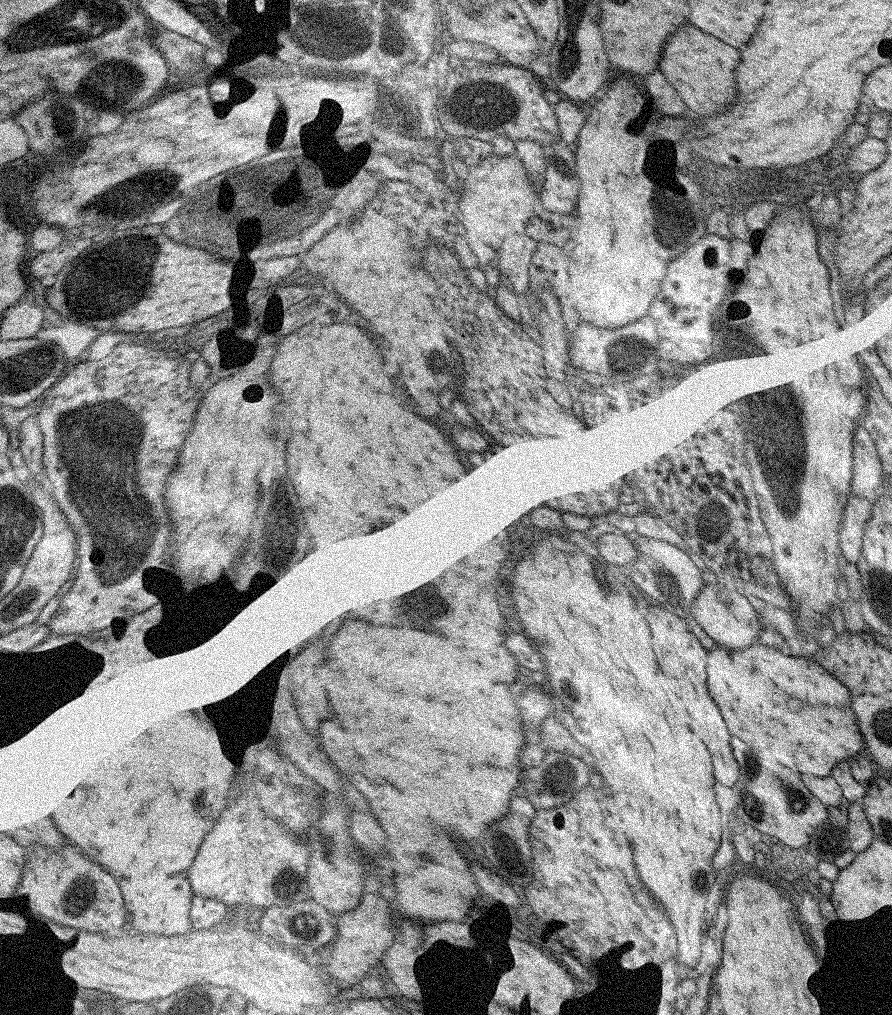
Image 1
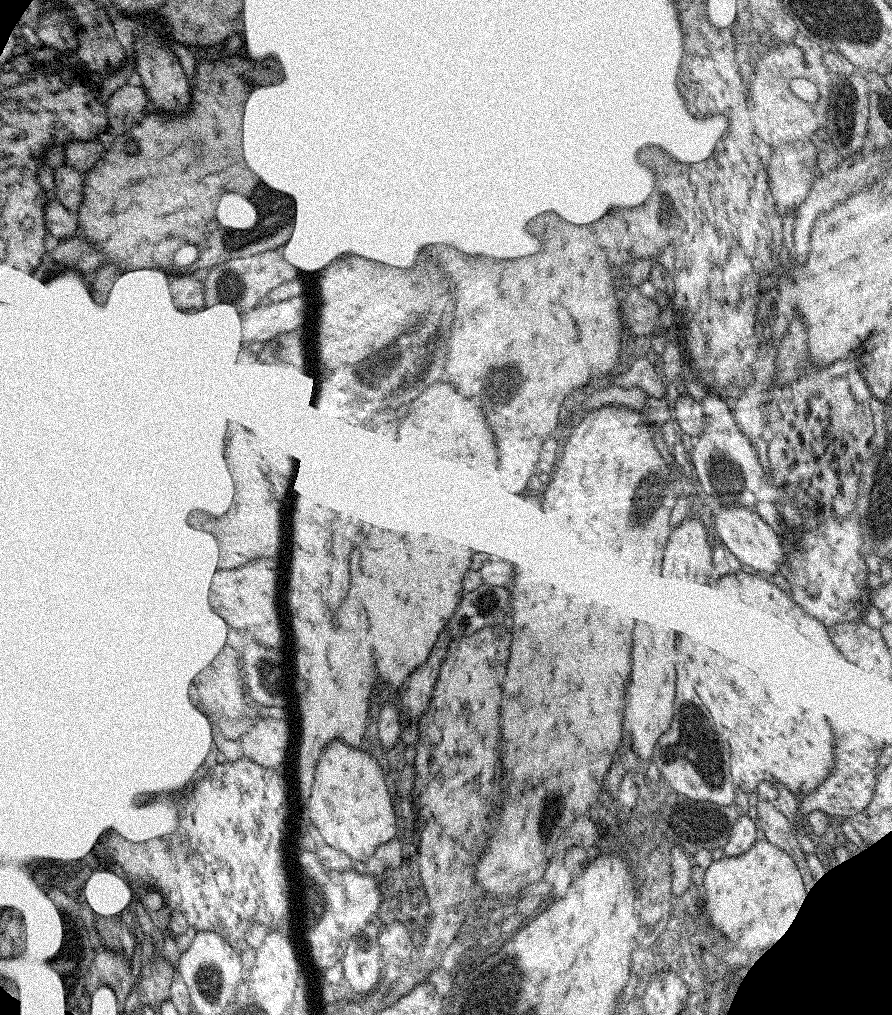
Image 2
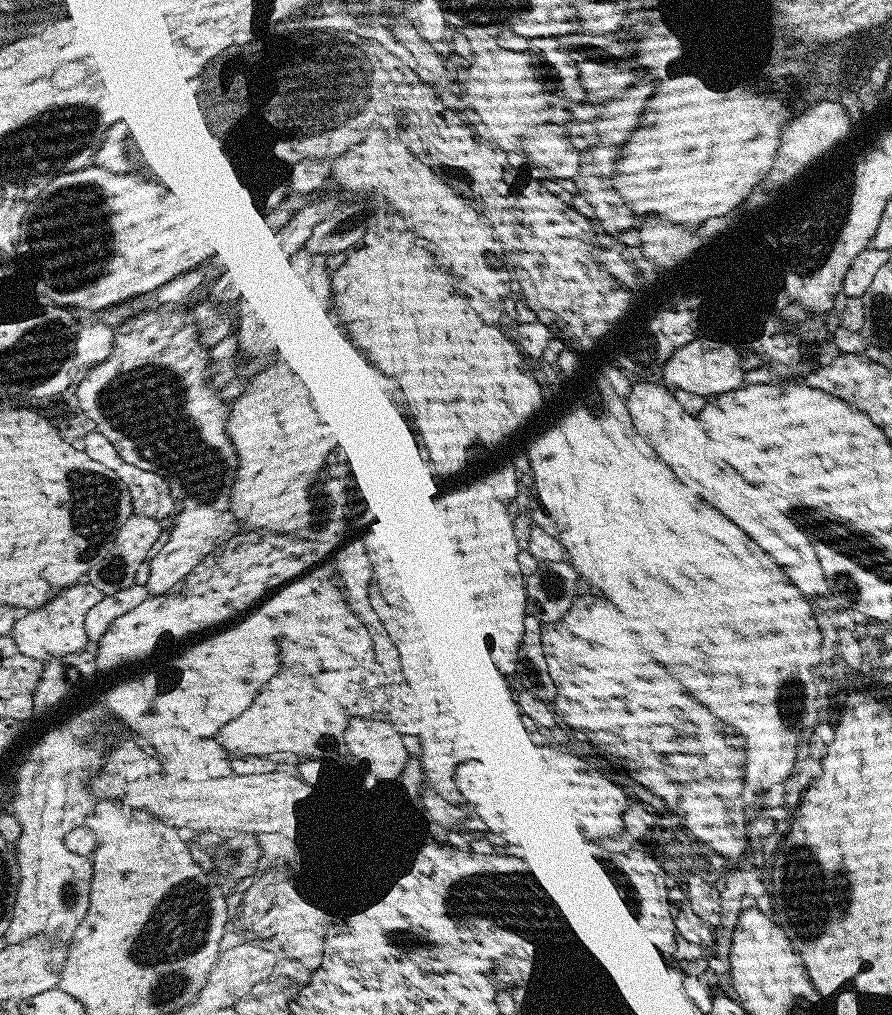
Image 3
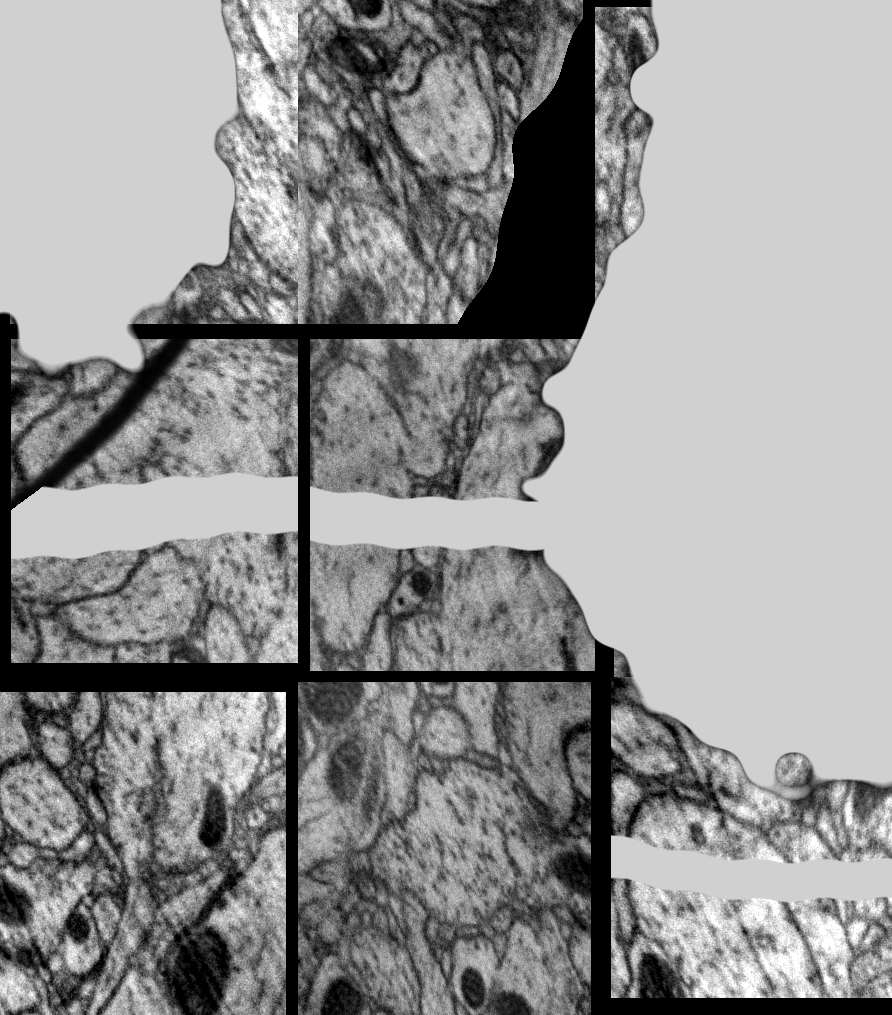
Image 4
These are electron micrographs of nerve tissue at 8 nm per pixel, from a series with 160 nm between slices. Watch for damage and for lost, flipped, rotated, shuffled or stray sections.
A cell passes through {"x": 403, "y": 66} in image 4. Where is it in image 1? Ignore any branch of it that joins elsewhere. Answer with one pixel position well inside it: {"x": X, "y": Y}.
{"x": 861, "y": 833}

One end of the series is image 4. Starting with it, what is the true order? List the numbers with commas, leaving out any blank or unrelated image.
4, 2, 3, 1

